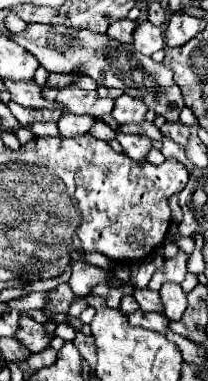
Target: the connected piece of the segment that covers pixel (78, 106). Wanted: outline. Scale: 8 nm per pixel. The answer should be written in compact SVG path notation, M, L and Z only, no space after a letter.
M65 87L59 91L57 103L61 103L67 113L73 113L73 115L93 115L93 117L101 117L105 113L111 113L113 109L113 99L101 99L97 95L97 91L85 91L85 89L79 89L79 87Z

